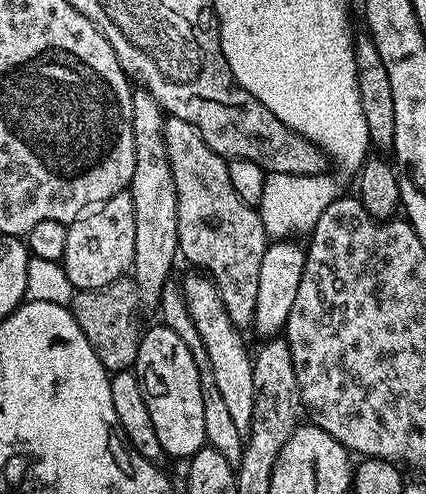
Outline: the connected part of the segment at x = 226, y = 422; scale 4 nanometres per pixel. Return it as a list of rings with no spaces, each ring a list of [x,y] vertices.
[[[168,282],[162,291],[160,309],[162,308],[161,323],[166,327],[176,330],[180,334],[180,339],[184,346],[192,354],[192,362],[196,362],[196,370],[200,374],[200,390],[204,398],[204,434],[206,435],[206,444],[215,448],[222,454],[230,465],[236,466],[242,460],[242,449],[244,447],[244,433],[236,428],[232,417],[228,414],[227,404],[223,401],[223,395],[220,394],[219,387],[212,374],[212,364],[209,362],[208,354],[201,342],[200,334],[197,333],[196,326],[193,325],[189,312],[183,300],[181,289],[177,283]]]

